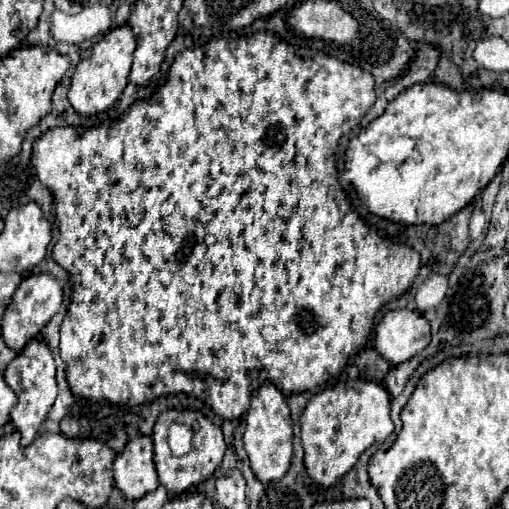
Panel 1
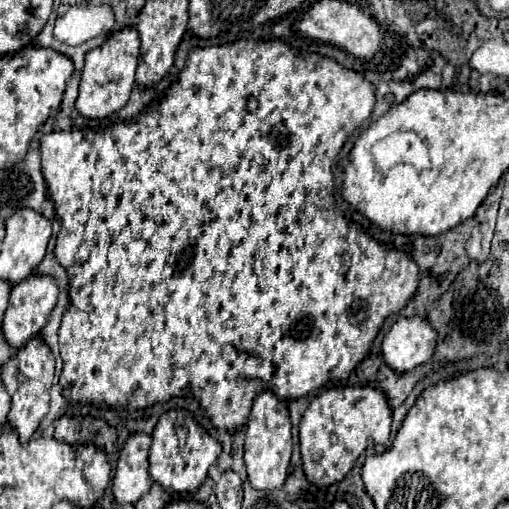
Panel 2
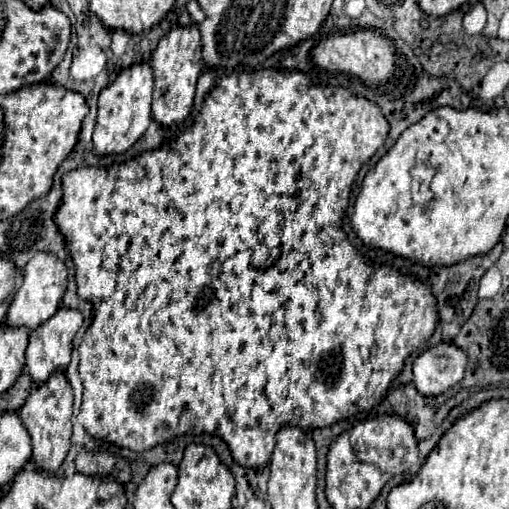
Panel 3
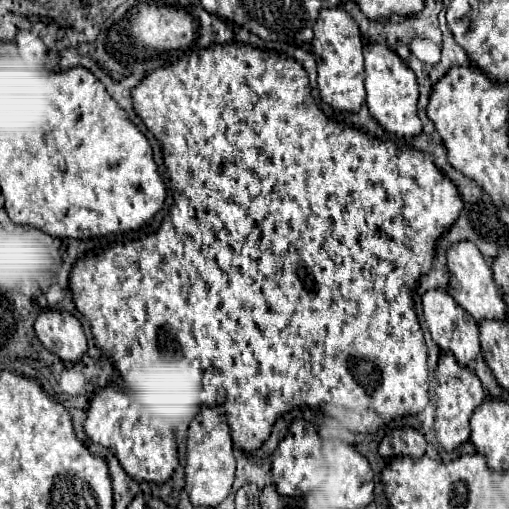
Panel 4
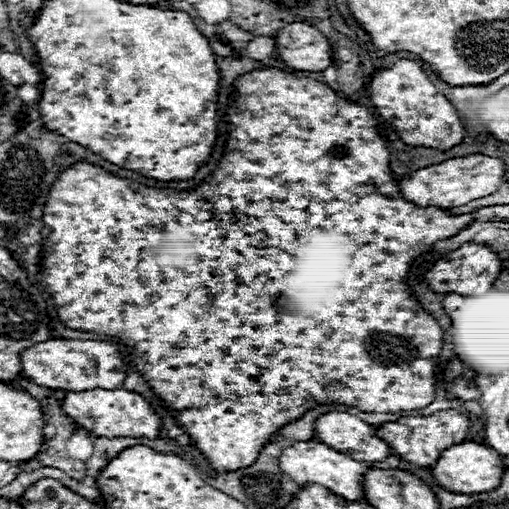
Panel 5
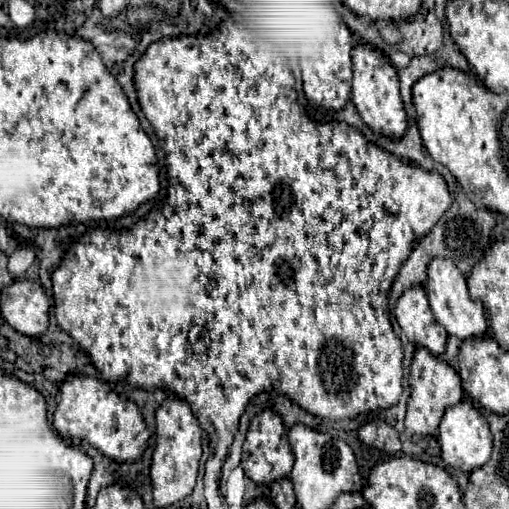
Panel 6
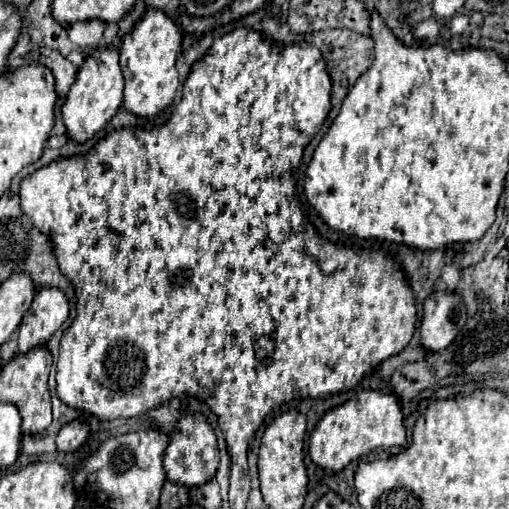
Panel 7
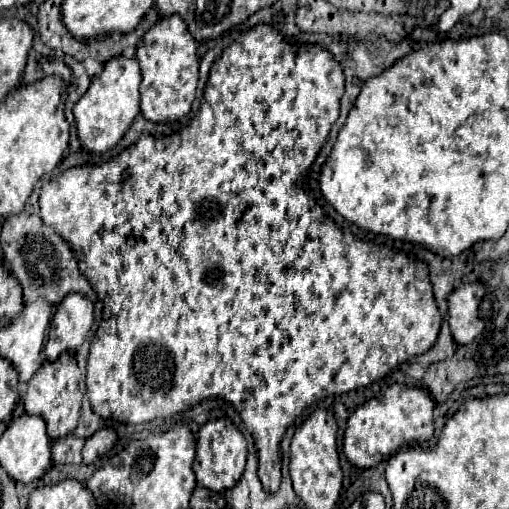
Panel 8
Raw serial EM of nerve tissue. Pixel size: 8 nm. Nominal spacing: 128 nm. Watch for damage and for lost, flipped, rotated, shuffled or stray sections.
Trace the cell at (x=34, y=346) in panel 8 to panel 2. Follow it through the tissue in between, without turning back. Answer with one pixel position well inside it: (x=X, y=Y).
(x=28, y=234)

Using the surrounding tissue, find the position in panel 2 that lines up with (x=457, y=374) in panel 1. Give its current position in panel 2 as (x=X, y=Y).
(x=455, y=384)

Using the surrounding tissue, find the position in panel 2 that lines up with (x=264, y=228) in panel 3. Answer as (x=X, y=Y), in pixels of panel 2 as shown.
(x=246, y=197)

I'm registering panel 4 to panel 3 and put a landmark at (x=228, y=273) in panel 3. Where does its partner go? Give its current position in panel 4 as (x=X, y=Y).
(x=281, y=250)

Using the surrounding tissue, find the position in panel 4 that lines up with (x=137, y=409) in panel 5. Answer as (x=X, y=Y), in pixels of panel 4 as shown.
(x=391, y=118)

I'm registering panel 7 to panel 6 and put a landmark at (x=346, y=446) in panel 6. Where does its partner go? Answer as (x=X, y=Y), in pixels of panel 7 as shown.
(x=108, y=447)

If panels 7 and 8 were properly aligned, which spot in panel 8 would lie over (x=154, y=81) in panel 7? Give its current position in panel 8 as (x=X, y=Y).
(x=171, y=86)

